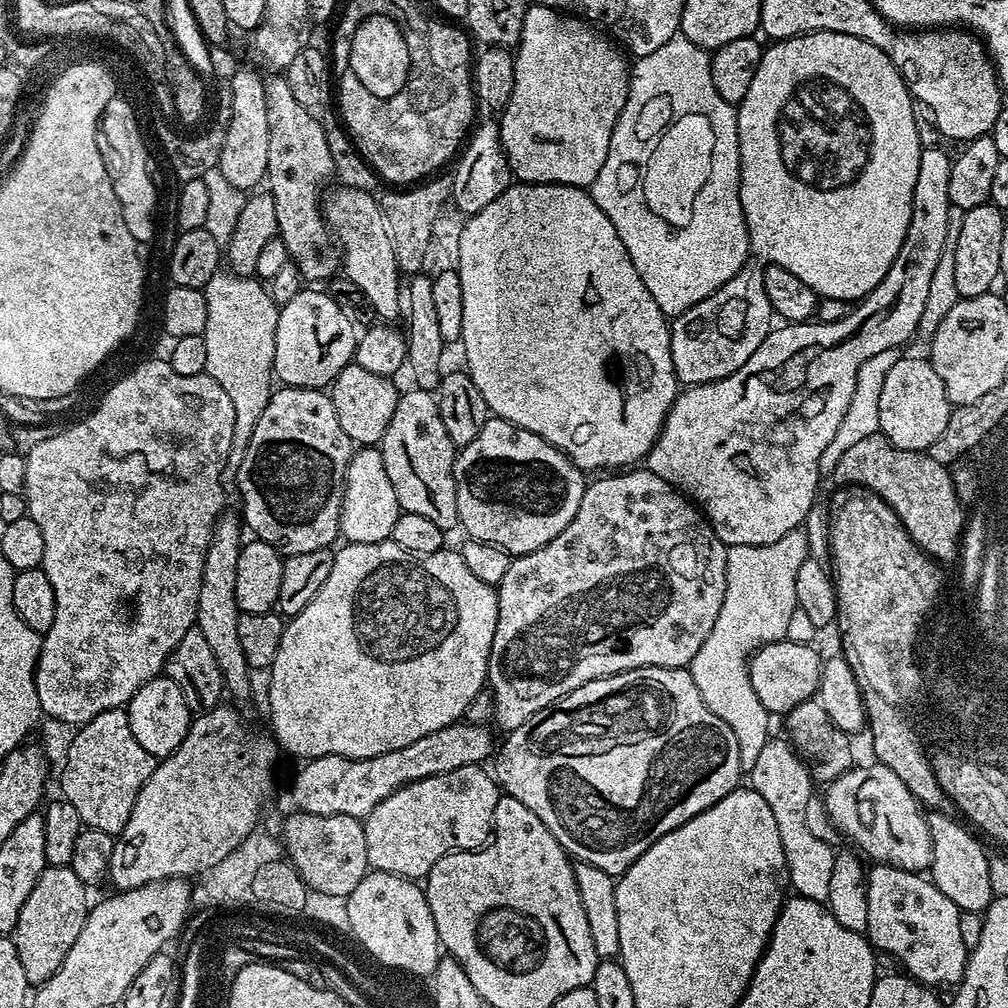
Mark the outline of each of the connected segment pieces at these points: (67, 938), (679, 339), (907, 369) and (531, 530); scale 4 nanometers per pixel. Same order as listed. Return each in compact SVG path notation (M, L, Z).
M49 866L38 882L34 882L34 890L30 890L30 898L26 898L22 914L18 914L14 933L18 958L29 985L45 984L56 973L58 966L62 966L66 954L70 954L70 946L74 946L78 934L82 934L82 926L86 926L90 907L88 892L82 878L74 874L71 866Z
M749 258L743 268L738 270L738 274L730 278L730 282L718 286L714 294L702 298L702 302L690 306L671 321L670 358L674 358L676 378L681 385L705 384L734 374L738 366L744 365L750 354L754 354L754 350L758 350L758 346L762 346L765 338L772 333L774 313L766 290L764 270L765 265L761 261Z
M904 354L887 371L878 405L878 432L898 450L923 452L938 442L938 434L946 430L952 409L946 386L942 386L942 378L938 378L938 370L934 370L931 359Z
M489 418L486 426L482 426L474 442L457 451L452 473L456 483L459 527L464 527L471 539L498 546L513 558L530 554L558 538L558 534L570 526L570 518L578 514L578 502L582 502L586 487L585 473L574 466L569 456L550 446L546 438L538 438L538 434L522 430L522 426L495 418Z

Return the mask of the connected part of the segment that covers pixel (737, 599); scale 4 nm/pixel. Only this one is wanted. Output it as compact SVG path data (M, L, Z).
M802 530L782 534L778 542L762 546L731 545L726 554L726 598L722 598L722 610L718 610L714 630L710 630L706 642L702 642L702 650L694 654L690 665L702 702L734 730L738 762L744 774L754 769L754 762L770 737L770 713L758 702L754 686L750 686L748 661L762 645L787 637L790 614L798 610L794 582L798 582L798 570L807 560L807 538Z

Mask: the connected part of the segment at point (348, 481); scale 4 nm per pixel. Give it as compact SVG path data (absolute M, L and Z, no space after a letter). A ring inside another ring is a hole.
M357 447L344 475L340 536L349 544L373 544L387 540L391 537L394 522L398 522L401 511L398 494L394 494L394 486L390 486L390 477L386 475L386 462L382 462L379 447Z

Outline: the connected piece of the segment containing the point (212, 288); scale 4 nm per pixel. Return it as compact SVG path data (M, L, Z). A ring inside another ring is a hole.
M231 270L216 272L202 291L206 298L204 370L234 402L237 433L247 434L256 420L262 418L262 410L266 410L266 402L274 391L272 363L280 309L259 279L237 276Z

